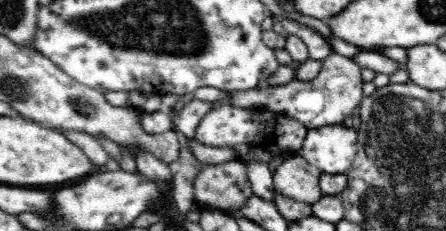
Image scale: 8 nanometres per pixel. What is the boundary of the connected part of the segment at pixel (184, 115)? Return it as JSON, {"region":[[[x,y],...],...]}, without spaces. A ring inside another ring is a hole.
{"region":[[[193,99],[192,101],[186,103],[183,108],[174,113],[173,108],[166,109],[170,113],[170,119],[172,119],[172,128],[174,131],[181,132],[188,139],[195,139],[195,133],[199,121],[214,108],[218,106],[218,103],[208,103],[202,100]]]}

